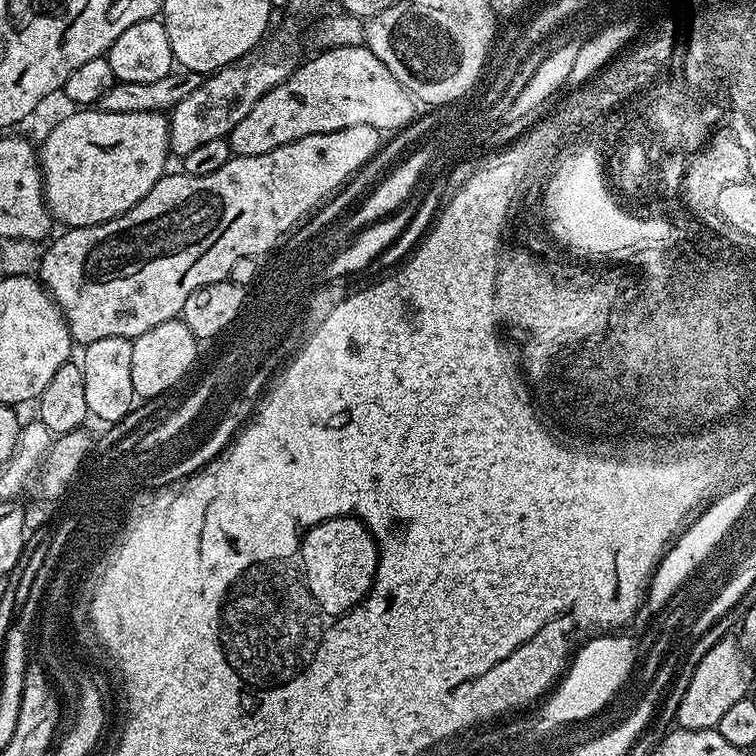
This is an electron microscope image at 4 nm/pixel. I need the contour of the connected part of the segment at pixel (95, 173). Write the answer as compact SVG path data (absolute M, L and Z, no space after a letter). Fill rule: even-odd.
M72 110L48 132L38 148L40 173L44 175L44 200L57 225L69 228L98 226L110 222L130 210L165 175L170 161L168 116L162 112L110 114L99 110Z

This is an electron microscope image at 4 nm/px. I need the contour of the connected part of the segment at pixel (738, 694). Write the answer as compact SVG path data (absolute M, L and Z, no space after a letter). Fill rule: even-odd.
M729 636L716 643L712 650L699 660L686 690L677 699L677 727L690 730L716 728L722 715L733 704L747 697L752 672L744 655L745 651L739 641Z

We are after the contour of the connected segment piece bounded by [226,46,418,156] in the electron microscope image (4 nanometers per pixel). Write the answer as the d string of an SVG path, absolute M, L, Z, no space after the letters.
M342 46L328 48L324 52L316 52L313 60L305 59L286 79L274 90L262 94L258 102L238 126L227 136L228 145L237 156L253 156L266 154L283 144L294 142L298 138L306 138L310 134L326 134L334 130L342 130L350 126L374 126L382 134L392 134L399 129L405 129L418 116L417 101L411 92L407 92L378 62L378 58L366 46Z

